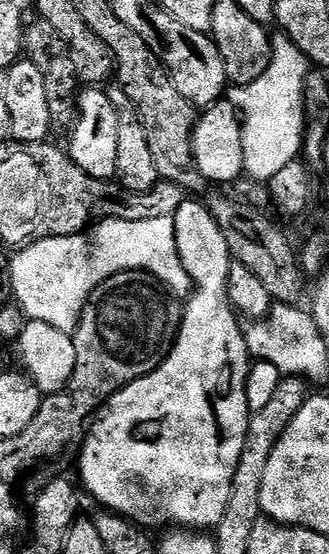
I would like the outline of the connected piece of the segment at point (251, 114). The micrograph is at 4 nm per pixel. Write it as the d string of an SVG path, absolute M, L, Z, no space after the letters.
M274 32L268 67L262 77L228 90L228 102L236 107L243 120L244 172L254 182L267 183L302 154L307 131L305 86L311 74L307 58L308 54L286 32Z

